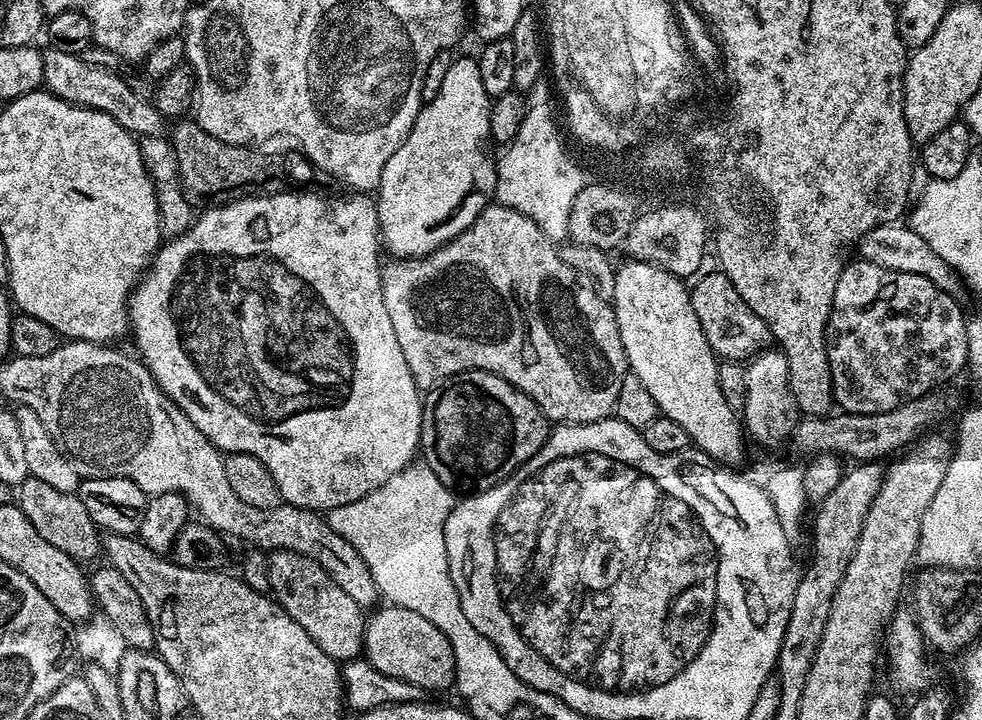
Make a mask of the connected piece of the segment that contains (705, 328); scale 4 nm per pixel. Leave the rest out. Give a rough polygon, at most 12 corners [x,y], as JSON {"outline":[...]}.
{"outline":[[714,270],[690,295],[717,357],[744,362],[768,323]]}

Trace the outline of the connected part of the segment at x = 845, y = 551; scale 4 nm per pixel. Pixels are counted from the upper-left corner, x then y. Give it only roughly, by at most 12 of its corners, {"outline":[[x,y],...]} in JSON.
{"outline":[[877,465],[849,467],[819,501],[807,580],[840,584],[880,490]]}

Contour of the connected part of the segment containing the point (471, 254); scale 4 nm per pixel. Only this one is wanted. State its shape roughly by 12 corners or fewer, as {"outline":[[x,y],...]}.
{"outline":[[492,202],[380,270],[417,389],[492,372],[613,415],[615,311]]}

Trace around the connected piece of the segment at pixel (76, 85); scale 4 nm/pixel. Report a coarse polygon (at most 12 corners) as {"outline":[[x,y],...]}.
{"outline":[[43,49],[43,87],[105,112],[137,137],[166,117],[123,75],[83,55]]}

